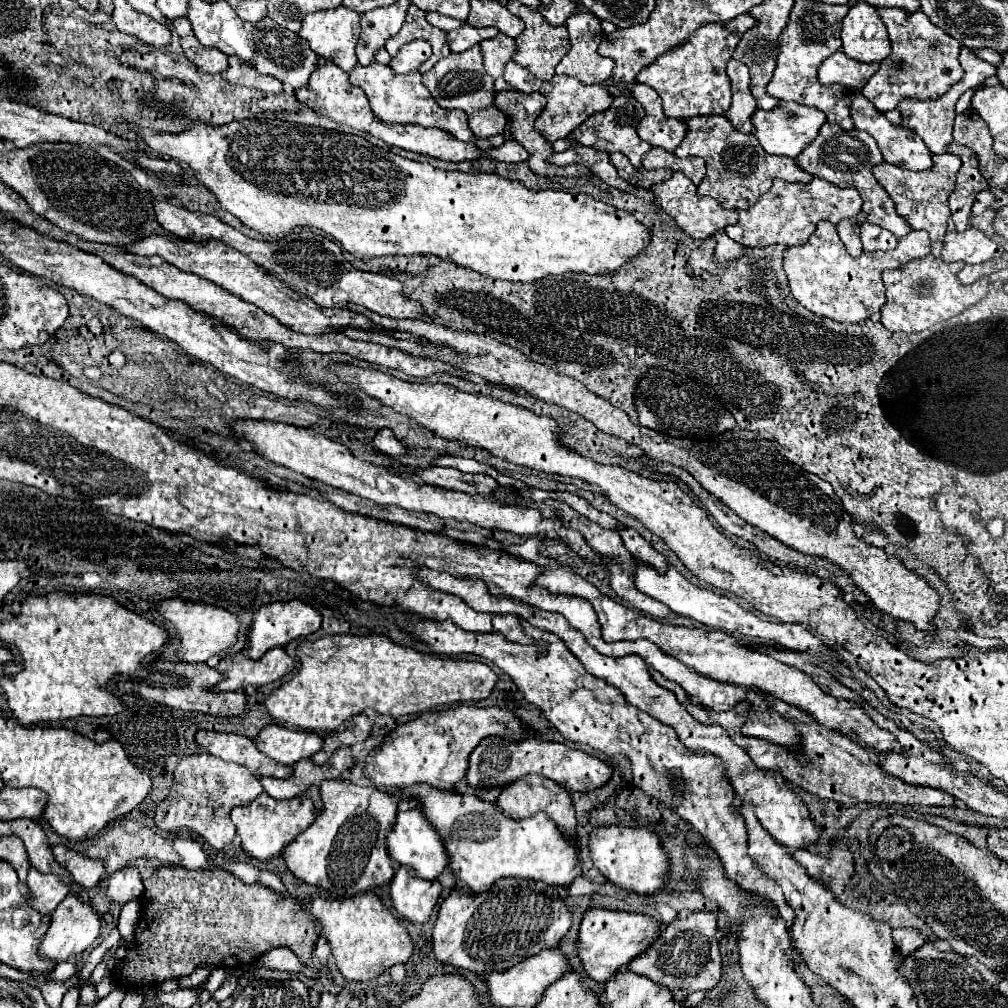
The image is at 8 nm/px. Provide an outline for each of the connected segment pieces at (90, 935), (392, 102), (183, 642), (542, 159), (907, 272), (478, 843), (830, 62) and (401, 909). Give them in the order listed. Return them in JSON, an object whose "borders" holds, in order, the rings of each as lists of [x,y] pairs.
{"borders":[[[[68,894],[68,898],[56,908],[56,912],[52,912],[52,922],[50,922],[50,928],[48,928],[42,944],[40,944],[40,954],[48,956],[56,962],[64,962],[64,960],[68,960],[68,956],[84,952],[88,946],[92,946],[92,942],[98,936],[100,936],[98,912],[92,908],[92,904],[88,900]]],[[[372,62],[370,66],[356,66],[350,72],[350,82],[368,96],[372,112],[384,120],[384,122],[396,122],[396,124],[420,124],[420,126],[434,126],[440,130],[446,130],[454,134],[462,142],[472,142],[474,134],[466,126],[466,118],[462,110],[444,110],[440,108],[428,88],[422,84],[418,72],[408,74],[396,74],[390,66],[382,66],[378,62]]],[[[172,598],[172,600],[162,600],[158,604],[158,612],[174,624],[174,628],[180,636],[178,658],[182,662],[186,662],[186,660],[206,662],[210,656],[220,654],[222,650],[236,644],[240,622],[232,612],[228,612],[220,606],[210,606],[210,604],[202,604],[202,602],[184,602],[180,598]]],[[[500,90],[494,96],[494,106],[498,110],[502,110],[506,114],[506,118],[510,120],[512,138],[528,150],[528,154],[530,154],[528,166],[534,174],[540,174],[540,176],[588,176],[588,174],[592,174],[590,170],[586,172],[582,166],[552,166],[552,164],[548,164],[548,158],[552,156],[552,146],[548,142],[544,142],[544,138],[540,138],[540,134],[536,134],[536,130],[534,130],[536,117],[546,106],[546,98],[540,93],[520,94],[520,92],[512,92],[512,90]]],[[[932,254],[924,258],[914,258],[896,270],[884,270],[888,302],[882,306],[882,324],[892,332],[920,332],[964,312],[966,308],[974,306],[972,304],[980,304],[980,300],[988,294],[988,278],[984,276],[974,284],[964,286],[956,278],[958,270],[960,262],[948,264],[940,258],[934,258]]],[[[414,786],[414,794],[422,804],[422,812],[442,836],[450,854],[450,868],[462,884],[472,892],[490,890],[498,878],[532,878],[556,886],[568,886],[582,876],[578,850],[554,824],[554,820],[538,812],[524,820],[506,818],[496,804],[484,802],[478,796],[442,792],[432,786]]],[[[842,50],[828,56],[818,68],[818,80],[822,84],[840,84],[852,90],[864,88],[866,82],[878,72],[880,64],[866,64],[852,60],[842,54]]],[[[400,866],[390,884],[390,898],[398,918],[416,924],[428,922],[440,894],[442,884],[438,880],[422,880],[408,866]]]]}

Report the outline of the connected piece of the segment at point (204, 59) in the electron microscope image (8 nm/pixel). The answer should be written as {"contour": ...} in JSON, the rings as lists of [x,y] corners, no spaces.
{"contour":[[[176,18],[174,20],[174,30],[180,36],[180,44],[184,54],[188,56],[190,62],[194,62],[198,66],[198,70],[202,72],[224,72],[228,68],[228,56],[222,54],[220,50],[212,50],[212,48],[204,48],[198,38],[192,32],[192,26],[186,18]]]}

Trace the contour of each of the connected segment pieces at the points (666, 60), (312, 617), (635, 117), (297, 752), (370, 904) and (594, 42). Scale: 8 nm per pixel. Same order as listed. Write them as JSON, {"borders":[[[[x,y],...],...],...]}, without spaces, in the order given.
{"borders":[[[[742,14],[740,18],[732,18],[722,24],[706,24],[696,30],[690,40],[686,40],[676,50],[660,56],[654,64],[646,66],[638,76],[638,84],[652,86],[664,104],[664,114],[668,118],[692,118],[706,114],[724,114],[730,106],[730,86],[726,78],[726,62],[730,60],[736,44],[740,42],[744,30],[752,28],[756,20],[750,14]]],[[[288,600],[288,602],[274,602],[274,604],[266,604],[262,606],[252,620],[252,630],[250,630],[250,638],[248,638],[248,656],[258,660],[264,652],[268,652],[274,646],[286,646],[288,642],[292,642],[298,636],[308,636],[312,632],[316,632],[322,624],[320,614],[300,602],[300,600]]],[[[618,86],[608,88],[608,90],[614,96],[612,106],[604,112],[592,114],[582,126],[572,130],[570,140],[574,140],[574,144],[590,146],[590,148],[596,148],[596,150],[602,150],[602,152],[608,152],[608,154],[610,152],[622,152],[632,162],[632,166],[642,168],[642,156],[652,148],[648,142],[640,140],[640,136],[636,134],[636,122],[640,122],[640,118],[644,116],[644,110],[626,90],[622,90]]],[[[270,724],[264,726],[254,740],[256,748],[280,764],[296,764],[312,758],[322,748],[322,738],[316,732]]],[[[364,892],[352,898],[318,896],[310,903],[310,912],[318,920],[322,936],[330,942],[332,954],[344,978],[372,980],[398,962],[412,956],[414,944],[404,924],[384,906],[376,892]]],[[[578,12],[566,20],[566,28],[572,48],[556,66],[556,74],[574,76],[582,84],[600,84],[610,78],[614,62],[596,52],[602,32],[600,20],[590,12]]]]}

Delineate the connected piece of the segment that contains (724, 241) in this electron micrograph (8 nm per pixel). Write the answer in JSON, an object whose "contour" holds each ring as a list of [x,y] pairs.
{"contour":[[[718,232],[714,238],[716,238],[716,242],[718,242],[718,246],[716,246],[716,258],[714,258],[716,264],[728,266],[728,262],[734,262],[736,258],[740,258],[744,246],[740,246],[738,242],[728,240],[726,234],[722,234],[722,232]]]}

